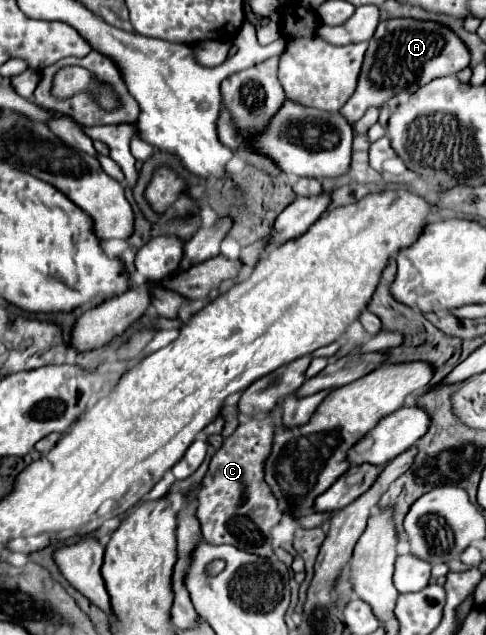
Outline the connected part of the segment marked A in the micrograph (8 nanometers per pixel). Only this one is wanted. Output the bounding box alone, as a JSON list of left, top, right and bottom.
[340,18,470,124]

